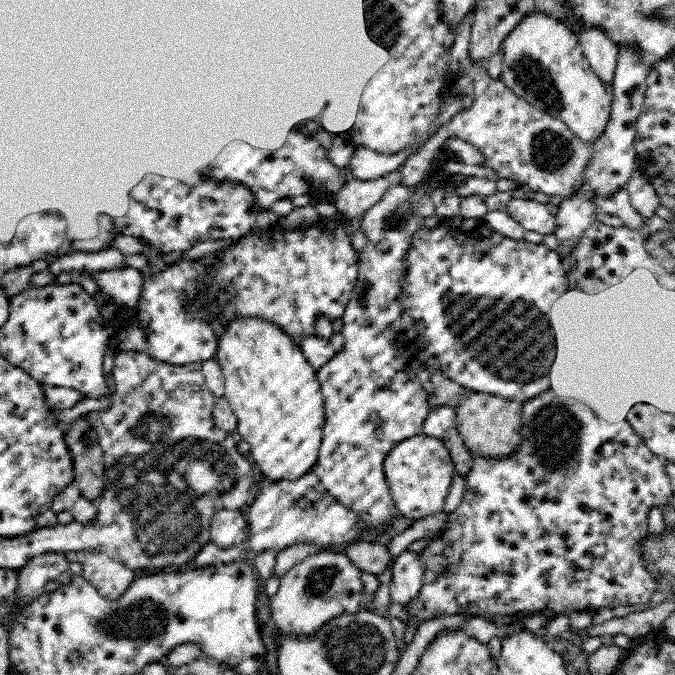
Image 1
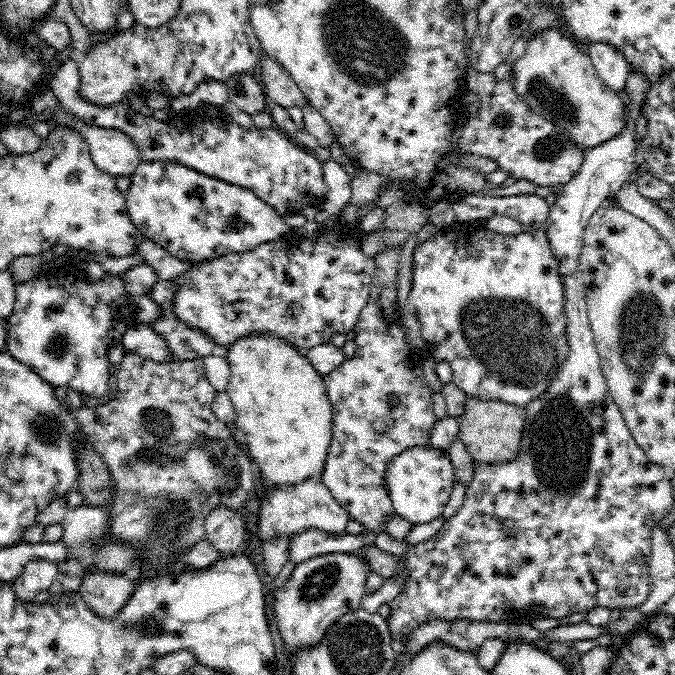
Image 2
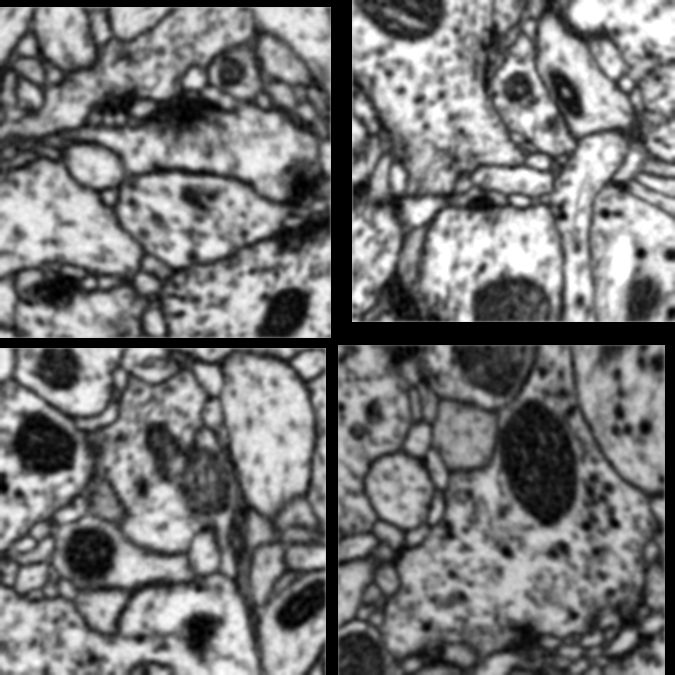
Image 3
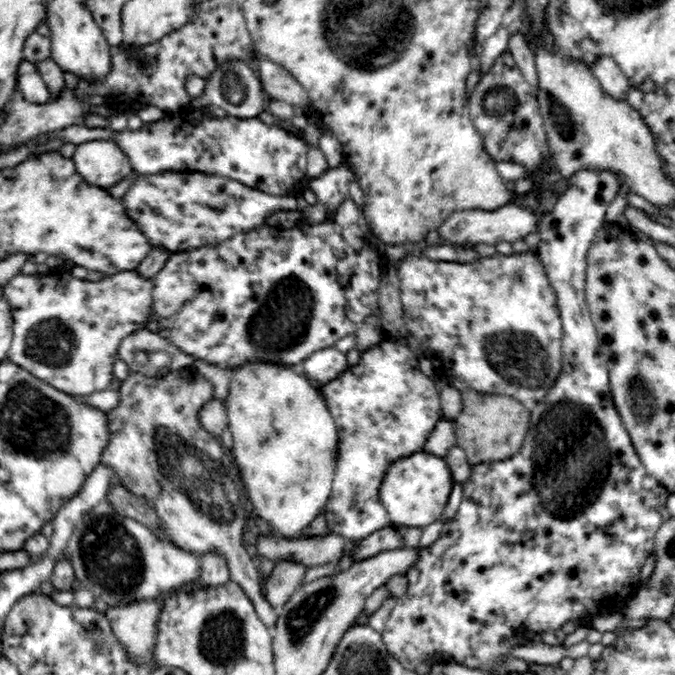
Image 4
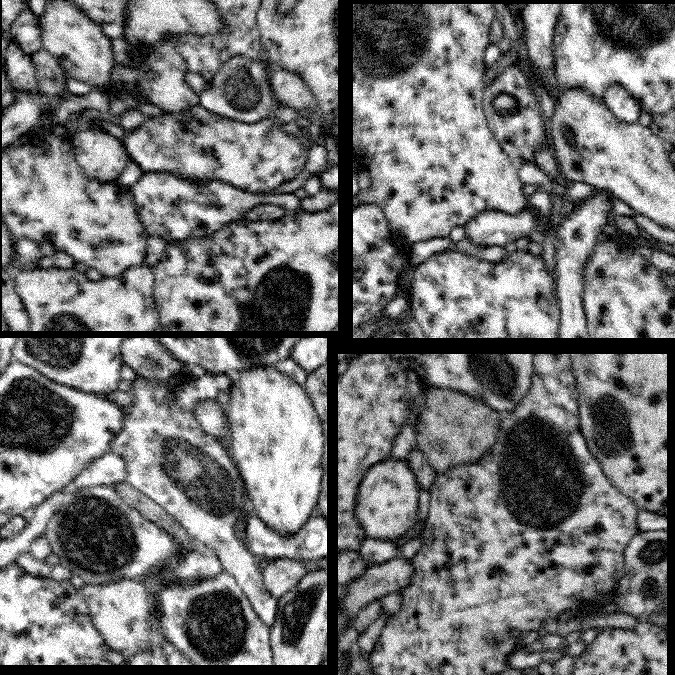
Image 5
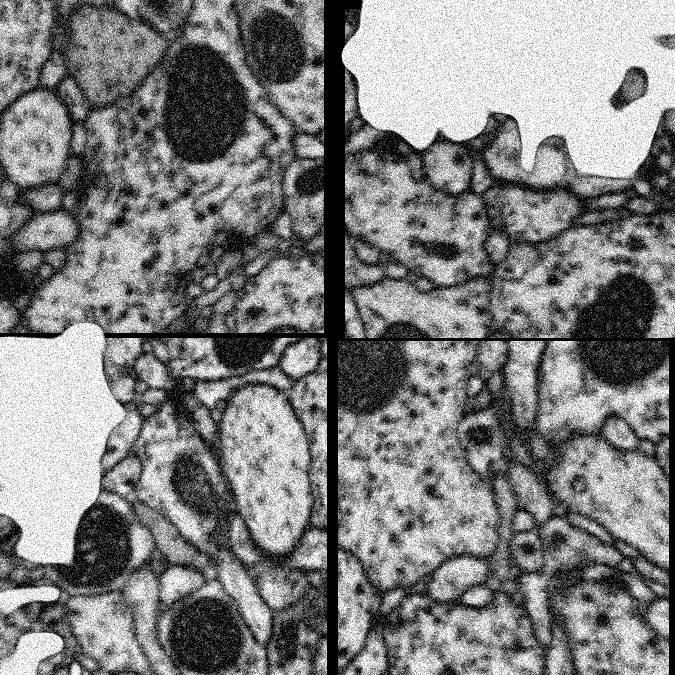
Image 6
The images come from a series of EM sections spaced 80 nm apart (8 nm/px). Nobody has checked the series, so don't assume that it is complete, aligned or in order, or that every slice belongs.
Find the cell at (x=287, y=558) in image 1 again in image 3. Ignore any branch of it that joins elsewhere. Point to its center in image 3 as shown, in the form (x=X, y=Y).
(x=300, y=557)

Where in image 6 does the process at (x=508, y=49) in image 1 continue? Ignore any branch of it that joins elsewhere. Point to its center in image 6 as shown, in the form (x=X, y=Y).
(x=630, y=494)

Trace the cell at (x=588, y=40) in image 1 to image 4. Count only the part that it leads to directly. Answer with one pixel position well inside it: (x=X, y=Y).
(x=608, y=72)

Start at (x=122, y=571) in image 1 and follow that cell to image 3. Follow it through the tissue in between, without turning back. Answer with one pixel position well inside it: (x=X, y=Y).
(x=101, y=608)

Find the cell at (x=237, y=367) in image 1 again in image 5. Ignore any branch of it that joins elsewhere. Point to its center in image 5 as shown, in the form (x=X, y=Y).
(x=278, y=439)

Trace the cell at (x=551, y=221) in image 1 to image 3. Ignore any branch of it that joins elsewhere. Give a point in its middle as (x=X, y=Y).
(x=522, y=179)

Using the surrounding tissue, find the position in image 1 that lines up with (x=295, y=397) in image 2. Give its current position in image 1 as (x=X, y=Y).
(x=290, y=401)

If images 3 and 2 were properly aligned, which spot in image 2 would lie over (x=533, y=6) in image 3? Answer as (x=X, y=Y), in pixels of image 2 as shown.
(x=525, y=39)

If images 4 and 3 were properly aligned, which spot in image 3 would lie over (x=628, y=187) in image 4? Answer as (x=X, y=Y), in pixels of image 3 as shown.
(x=630, y=157)

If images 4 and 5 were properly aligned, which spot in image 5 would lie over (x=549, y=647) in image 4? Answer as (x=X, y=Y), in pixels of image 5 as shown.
(x=533, y=650)

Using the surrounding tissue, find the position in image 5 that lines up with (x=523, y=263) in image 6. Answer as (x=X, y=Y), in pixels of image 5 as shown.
(x=181, y=256)

